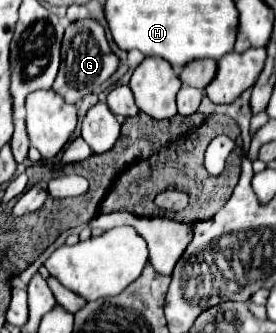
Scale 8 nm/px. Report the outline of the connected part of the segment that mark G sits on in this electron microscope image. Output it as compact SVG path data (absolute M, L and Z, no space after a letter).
M77 20L73 24L73 30L65 30L63 44L61 44L61 66L59 74L55 78L53 90L65 98L65 102L73 104L79 98L95 92L115 70L119 68L119 58L113 54L109 40L105 36L105 28L93 20Z

